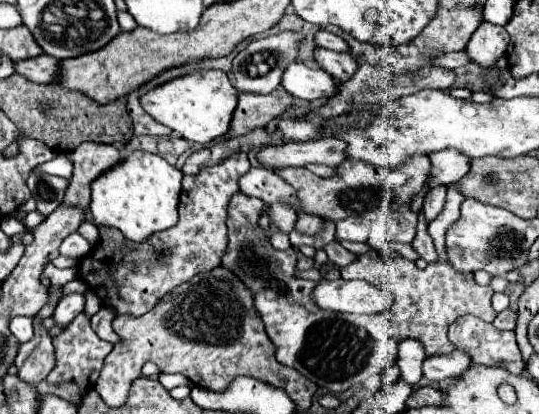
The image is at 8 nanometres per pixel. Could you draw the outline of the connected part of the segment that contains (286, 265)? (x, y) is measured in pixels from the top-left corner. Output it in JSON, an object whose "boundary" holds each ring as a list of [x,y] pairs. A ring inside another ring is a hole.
{"boundary":[[[449,185],[443,211],[437,215],[435,221],[429,223],[429,235],[435,241],[439,263],[427,265],[427,269],[419,269],[414,262],[399,255],[373,249],[361,255],[349,267],[341,269],[343,279],[365,279],[371,285],[392,293],[393,307],[379,315],[349,315],[317,307],[311,299],[317,283],[297,279],[293,275],[297,263],[295,249],[277,251],[271,247],[263,231],[259,229],[259,223],[253,223],[255,219],[259,221],[265,203],[243,193],[235,193],[229,201],[229,247],[221,265],[231,269],[255,295],[255,307],[265,323],[269,337],[275,341],[277,361],[281,365],[293,367],[319,387],[331,393],[341,393],[363,383],[375,373],[385,373],[385,369],[397,359],[397,345],[403,339],[417,339],[419,343],[423,343],[427,357],[443,355],[455,349],[453,343],[447,339],[447,329],[457,317],[471,313],[487,323],[497,317],[495,309],[491,307],[493,289],[489,285],[477,285],[473,273],[457,273],[445,261],[445,229],[459,219],[459,209],[463,201],[465,197],[459,193],[457,185]],[[287,297],[295,297],[301,305],[289,305]]]}

